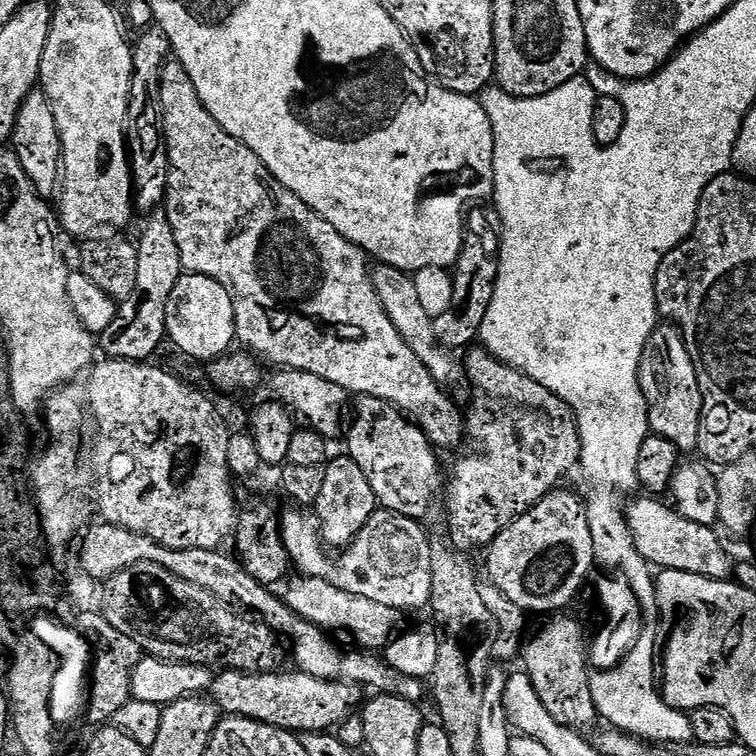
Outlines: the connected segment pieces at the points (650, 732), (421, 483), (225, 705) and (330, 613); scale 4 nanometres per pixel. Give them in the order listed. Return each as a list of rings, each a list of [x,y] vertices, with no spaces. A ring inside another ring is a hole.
[[[641,631],[628,649],[628,655],[611,670],[601,671],[590,680],[595,711],[630,735],[648,742],[661,740],[661,745],[681,743],[680,735],[686,728],[672,720],[673,713],[658,691],[658,636],[655,631]]]
[[[360,396],[357,401],[356,421],[348,428],[347,455],[362,466],[362,474],[366,474],[381,509],[424,518],[432,499],[442,492],[437,449],[418,425],[387,400]]]
[[[224,670],[213,679],[210,693],[220,703],[224,714],[247,716],[264,724],[312,724],[313,729],[324,730],[336,724],[348,712],[348,699],[353,689],[347,684],[319,680],[299,670],[292,672],[260,672]]]
[[[308,578],[308,588],[292,595],[292,601],[288,605],[302,618],[323,630],[345,628],[350,635],[356,636],[357,642],[361,644],[359,647],[364,650],[383,649],[393,639],[402,616],[401,609],[382,606],[382,602],[344,592],[333,586],[327,578]]]

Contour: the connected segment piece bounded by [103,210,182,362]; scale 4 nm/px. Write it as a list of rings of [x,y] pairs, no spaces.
[[[156,210],[152,217],[144,224],[144,237],[138,240],[136,249],[136,265],[138,266],[138,274],[136,275],[136,290],[135,295],[138,299],[135,301],[136,313],[132,316],[132,321],[129,324],[124,324],[120,329],[109,331],[103,337],[103,350],[109,357],[117,357],[120,359],[147,361],[148,356],[160,343],[165,343],[166,333],[164,330],[164,318],[166,316],[166,298],[170,294],[170,290],[174,286],[176,279],[182,275],[182,265],[180,255],[178,254],[178,246],[174,242],[174,230],[170,230],[170,222],[168,221],[167,211]]]

